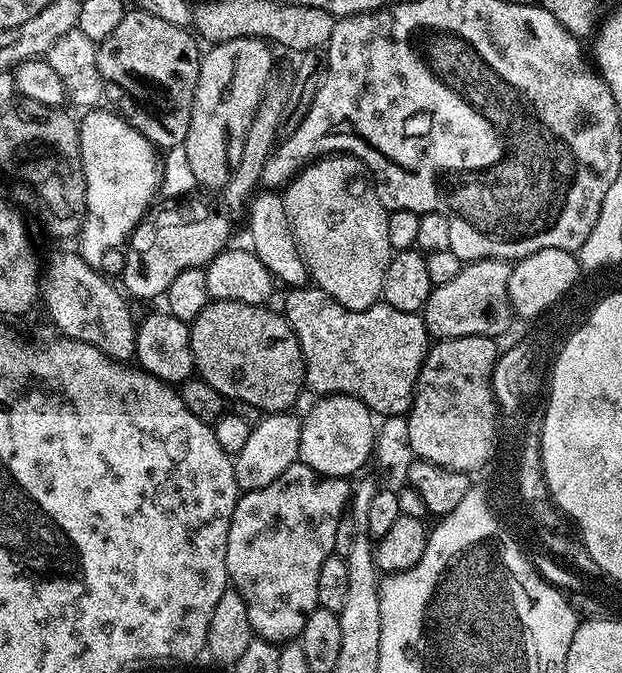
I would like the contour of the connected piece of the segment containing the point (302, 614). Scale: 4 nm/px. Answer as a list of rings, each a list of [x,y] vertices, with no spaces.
[[[299,462],[291,464],[286,471],[278,474],[278,478],[274,478],[274,482],[270,482],[270,486],[266,486],[262,490],[243,493],[237,499],[232,521],[230,522],[230,534],[226,542],[226,566],[228,567],[228,578],[231,587],[242,598],[242,602],[245,603],[248,621],[253,633],[259,639],[267,640],[280,646],[285,642],[295,641],[302,634],[302,630],[306,626],[306,618],[318,607],[318,570],[322,570],[322,562],[326,562],[326,558],[335,553],[334,538],[338,534],[338,522],[340,517],[345,515],[349,504],[350,484],[347,479],[322,478],[319,472],[315,472],[310,466]]]

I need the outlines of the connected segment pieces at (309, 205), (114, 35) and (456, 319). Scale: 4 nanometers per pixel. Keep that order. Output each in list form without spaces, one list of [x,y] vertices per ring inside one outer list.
[[[329,154],[301,167],[282,195],[311,283],[349,312],[378,303],[394,253],[386,227],[389,211],[377,198],[364,165],[347,154]]]
[[[139,10],[125,11],[117,28],[105,40],[99,41],[96,49],[98,74],[104,83],[107,103],[112,103],[109,105],[157,149],[179,149],[190,130],[190,110],[202,59],[202,48],[199,46],[197,37],[188,28],[179,28],[166,22],[166,18],[154,18],[154,14]]]
[[[474,260],[465,263],[458,274],[449,280],[441,280],[435,285],[426,298],[426,306],[422,313],[424,325],[433,341],[453,340],[467,336],[491,336],[500,338],[508,328],[508,319],[513,319],[514,313],[508,302],[508,279],[512,273],[507,260]]]

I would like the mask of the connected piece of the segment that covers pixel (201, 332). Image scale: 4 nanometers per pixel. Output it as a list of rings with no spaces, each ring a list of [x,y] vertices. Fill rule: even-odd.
[[[212,300],[204,307],[202,314],[198,314],[198,318],[191,321],[190,324],[190,350],[192,351],[192,362],[195,371],[198,373],[199,379],[210,382],[210,386],[214,386],[214,390],[218,390],[218,394],[224,396],[225,401],[250,402],[250,406],[254,406],[261,413],[271,414],[274,412],[288,412],[296,404],[296,399],[300,396],[300,391],[305,391],[304,383],[304,355],[300,349],[298,338],[294,334],[294,330],[288,324],[288,320],[279,311],[271,312],[271,307],[261,306],[258,304],[243,304],[242,302],[230,302],[229,300]]]

